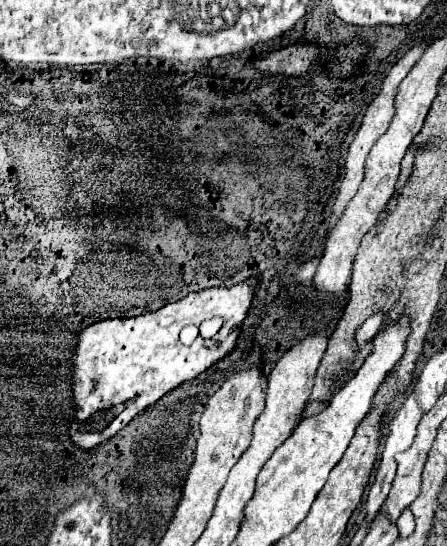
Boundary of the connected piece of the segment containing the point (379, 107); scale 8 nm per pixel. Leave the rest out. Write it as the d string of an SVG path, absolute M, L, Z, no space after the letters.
M417 45L417 47L413 47L413 49L411 49L411 51L409 51L391 71L389 71L389 75L387 75L385 81L383 81L381 93L379 93L379 95L373 99L373 103L369 105L369 109L367 109L367 113L365 113L365 117L363 117L363 125L359 127L359 131L357 131L357 135L355 135L351 147L349 147L349 155L347 155L347 163L345 163L347 173L345 173L345 179L343 179L343 185L341 185L341 191L339 191L339 197L337 197L337 201L335 201L335 207L333 207L331 227L337 223L337 219L341 217L341 213L343 213L343 209L345 209L347 201L355 195L357 187L359 187L361 181L363 181L363 167L365 167L365 157L367 157L367 153L371 151L371 147L375 145L375 141L387 131L387 127L389 127L389 123L391 123L391 119L393 119L393 113L395 113L393 101L395 101L399 83L401 83L401 81L405 79L405 75L411 71L411 67L417 63L417 59L425 53L425 49L427 49L427 45Z

